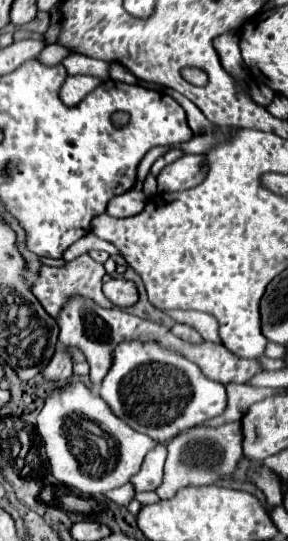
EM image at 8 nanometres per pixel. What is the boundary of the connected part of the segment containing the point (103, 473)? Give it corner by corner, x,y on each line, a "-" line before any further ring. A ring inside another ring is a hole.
71,382
57,388
57,394
47,394
43,410
37,416
37,430
45,442
53,476
87,496
105,494
129,482
141,468
145,454
155,446
149,436
121,422
105,400
93,394
83,382

